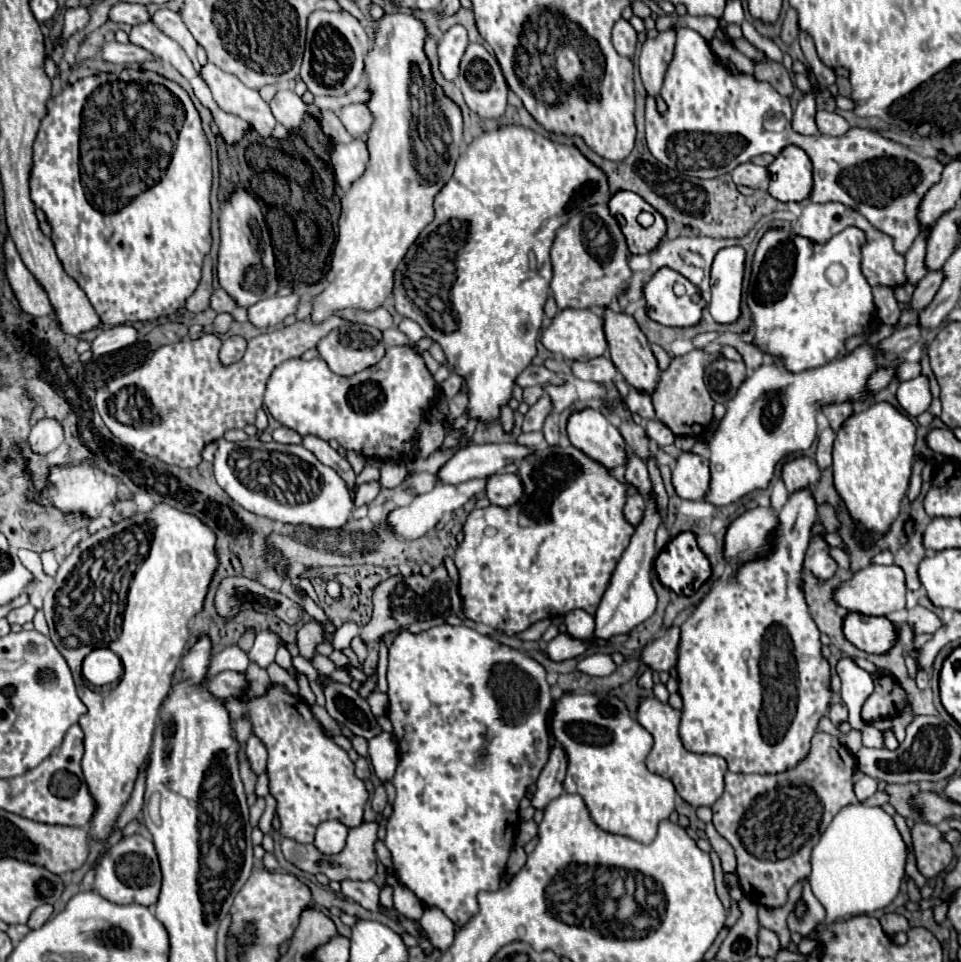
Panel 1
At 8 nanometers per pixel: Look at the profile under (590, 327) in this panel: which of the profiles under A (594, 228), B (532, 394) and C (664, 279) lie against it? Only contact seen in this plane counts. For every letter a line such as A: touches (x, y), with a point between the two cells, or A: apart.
A: touches (575, 307)
B: apart
C: apart

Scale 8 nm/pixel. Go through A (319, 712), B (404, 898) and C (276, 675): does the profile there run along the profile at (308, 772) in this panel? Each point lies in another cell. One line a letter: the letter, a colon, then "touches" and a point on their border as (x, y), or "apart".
A: touches (316, 718)
B: apart
C: touches (285, 689)

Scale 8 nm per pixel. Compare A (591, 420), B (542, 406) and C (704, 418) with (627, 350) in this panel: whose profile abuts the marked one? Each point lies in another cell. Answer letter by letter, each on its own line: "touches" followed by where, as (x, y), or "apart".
A: apart
B: apart
C: touches (656, 382)

